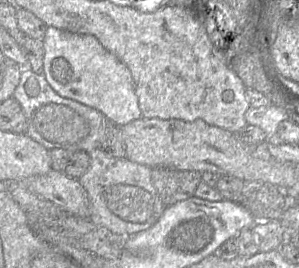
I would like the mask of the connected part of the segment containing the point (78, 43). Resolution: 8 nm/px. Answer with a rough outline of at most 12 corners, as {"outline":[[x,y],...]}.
{"outline":[[48,26],[42,74],[117,126],[142,117],[130,70],[94,36]]}

